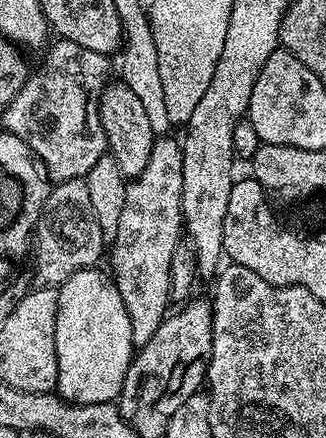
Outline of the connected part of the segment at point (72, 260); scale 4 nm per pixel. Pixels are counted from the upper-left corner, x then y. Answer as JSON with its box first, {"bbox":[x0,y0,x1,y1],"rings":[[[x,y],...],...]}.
{"bbox":[34,178,106,288],"rings":[[[83,178],[57,182],[49,189],[48,199],[34,227],[36,278],[44,288],[59,288],[74,272],[91,270],[106,254],[106,239],[90,205],[90,188]]]}

